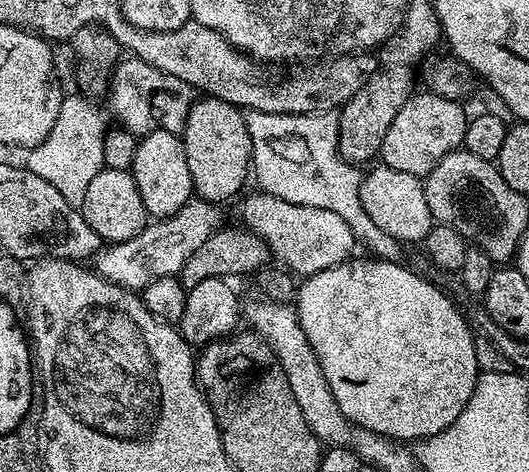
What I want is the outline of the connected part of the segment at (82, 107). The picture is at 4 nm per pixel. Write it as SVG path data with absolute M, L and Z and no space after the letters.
M64 97L61 112L57 112L57 121L53 124L49 136L45 136L41 144L26 151L25 165L34 174L41 176L41 180L53 184L53 188L57 188L57 192L61 192L65 200L81 204L85 200L85 191L89 189L93 176L105 169L104 133L103 118L93 103L86 102L83 98Z

